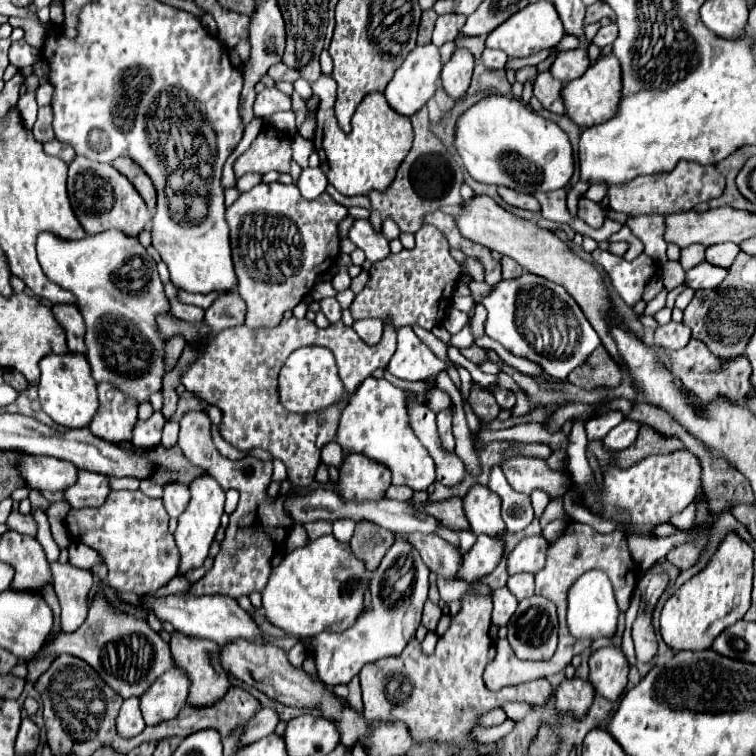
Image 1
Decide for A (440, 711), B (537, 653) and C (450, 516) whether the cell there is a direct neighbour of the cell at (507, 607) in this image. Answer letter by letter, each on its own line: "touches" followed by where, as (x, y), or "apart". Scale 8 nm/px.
A: touches (491, 610)
B: touches (513, 613)
C: apart

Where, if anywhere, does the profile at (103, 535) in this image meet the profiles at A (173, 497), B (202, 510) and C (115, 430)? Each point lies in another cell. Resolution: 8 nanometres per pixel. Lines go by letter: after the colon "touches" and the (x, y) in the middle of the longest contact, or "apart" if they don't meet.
A: touches (164, 508)
B: touches (177, 552)
C: apart

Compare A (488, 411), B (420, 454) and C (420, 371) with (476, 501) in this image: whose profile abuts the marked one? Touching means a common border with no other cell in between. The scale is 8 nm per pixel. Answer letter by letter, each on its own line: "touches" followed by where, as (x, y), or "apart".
A: apart
B: apart
C: apart

